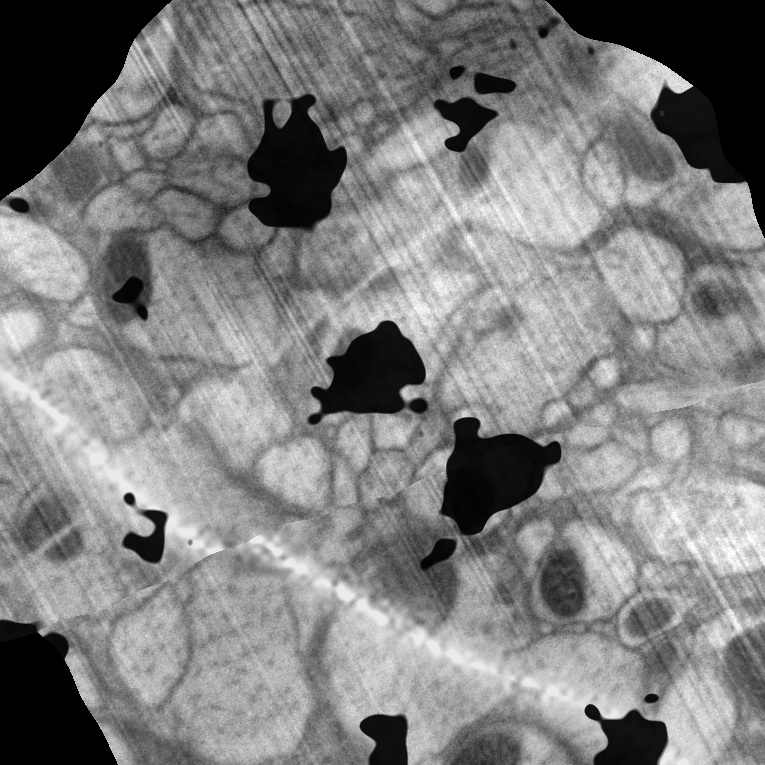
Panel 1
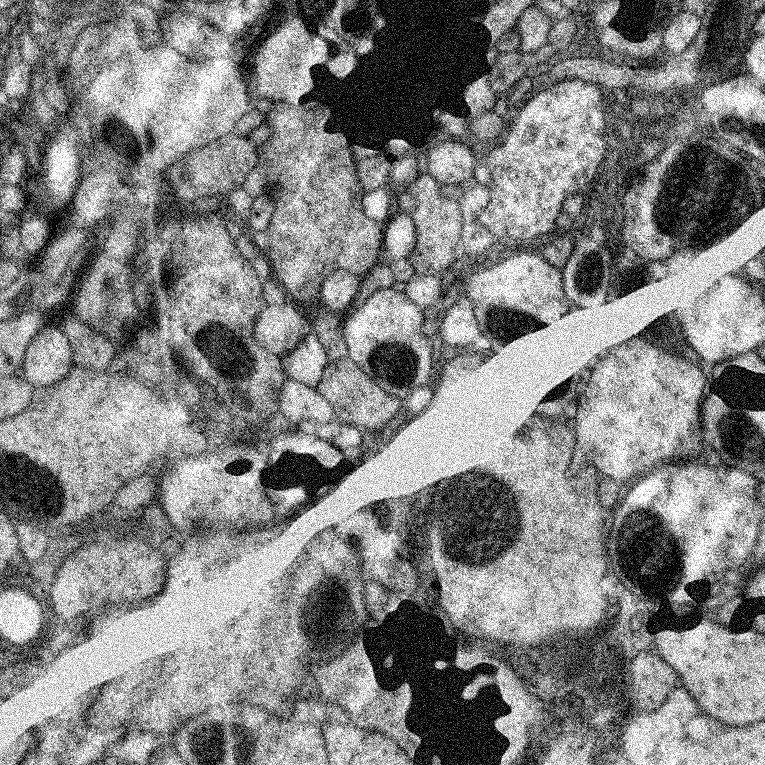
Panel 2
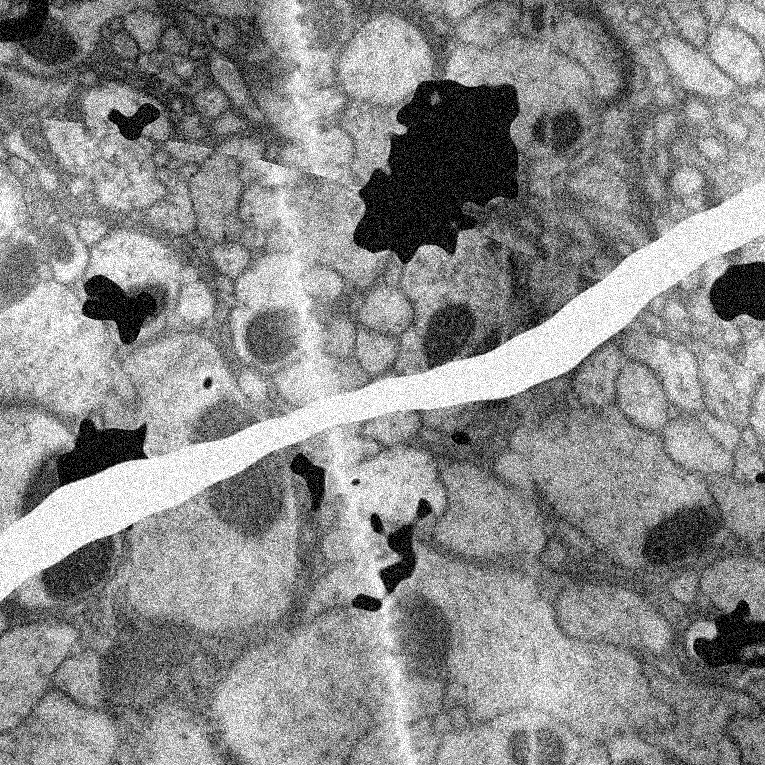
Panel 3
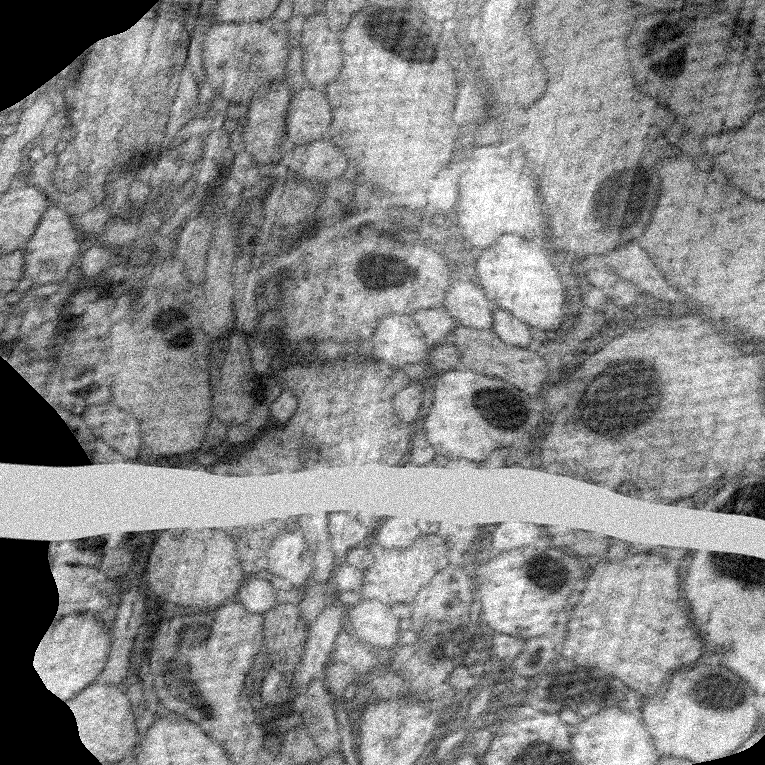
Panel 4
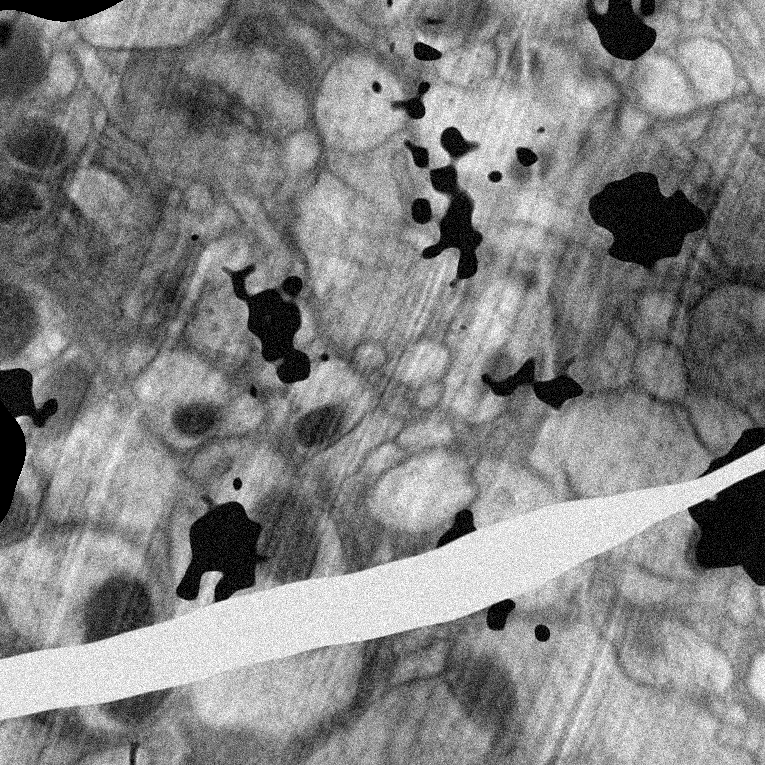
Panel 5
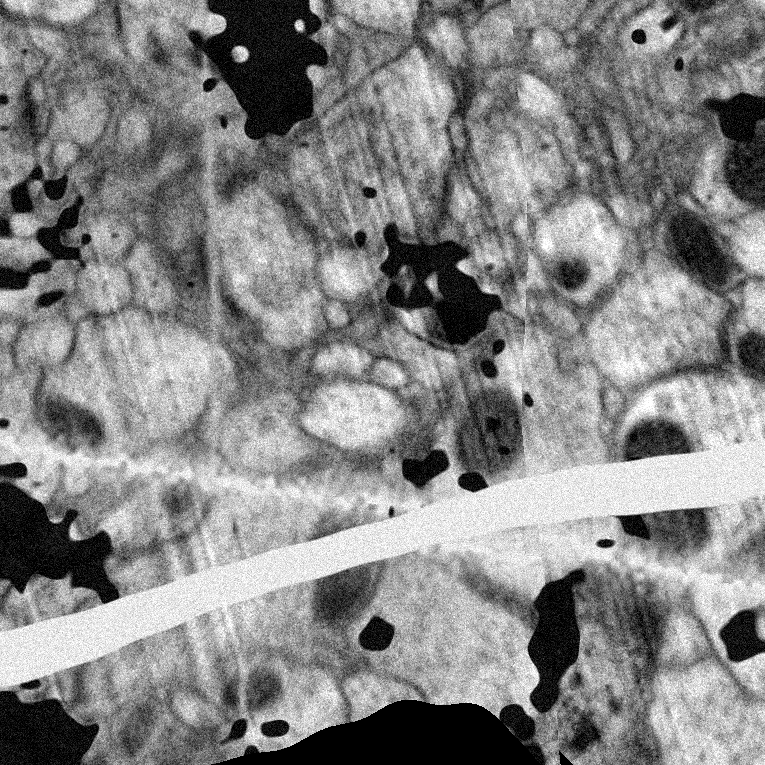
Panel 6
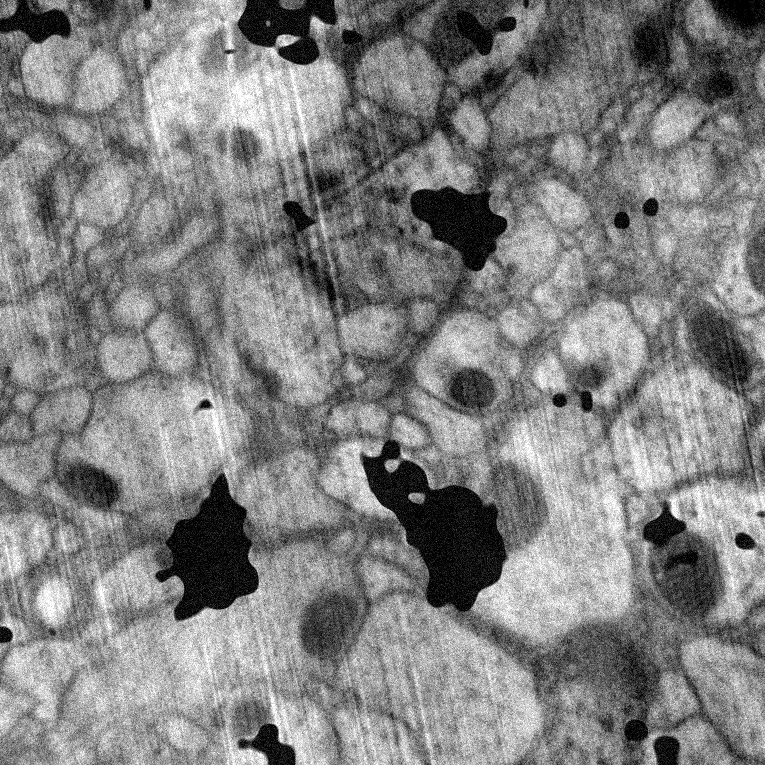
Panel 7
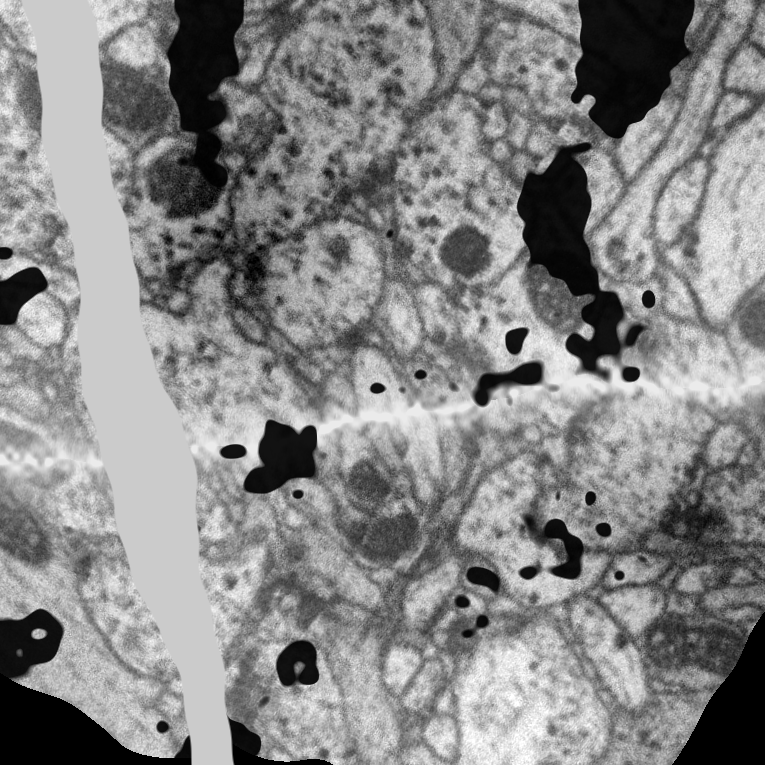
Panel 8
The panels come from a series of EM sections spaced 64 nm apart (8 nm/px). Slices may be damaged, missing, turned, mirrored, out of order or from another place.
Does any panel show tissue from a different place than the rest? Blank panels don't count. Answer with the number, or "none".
8

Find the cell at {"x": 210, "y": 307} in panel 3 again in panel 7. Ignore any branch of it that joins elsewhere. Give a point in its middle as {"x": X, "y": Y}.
{"x": 551, "y": 374}

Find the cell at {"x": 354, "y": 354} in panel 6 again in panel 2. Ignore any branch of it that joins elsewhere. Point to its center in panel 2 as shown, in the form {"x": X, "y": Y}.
{"x": 301, "y": 404}

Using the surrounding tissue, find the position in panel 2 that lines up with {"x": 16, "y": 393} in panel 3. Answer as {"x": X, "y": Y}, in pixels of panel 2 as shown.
{"x": 677, "y": 453}

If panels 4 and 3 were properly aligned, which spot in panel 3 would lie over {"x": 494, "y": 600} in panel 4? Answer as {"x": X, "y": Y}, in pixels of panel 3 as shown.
{"x": 137, "y": 251}

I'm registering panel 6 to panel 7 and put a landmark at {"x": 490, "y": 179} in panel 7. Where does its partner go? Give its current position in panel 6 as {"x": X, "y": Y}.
{"x": 469, "y": 102}

